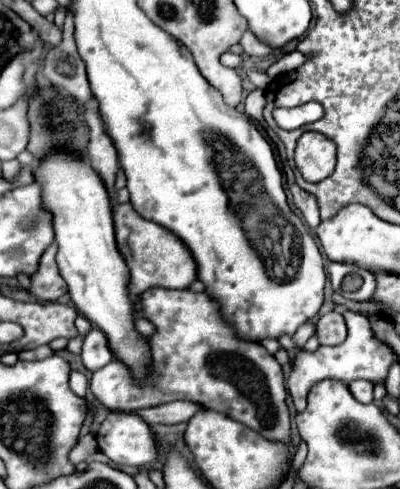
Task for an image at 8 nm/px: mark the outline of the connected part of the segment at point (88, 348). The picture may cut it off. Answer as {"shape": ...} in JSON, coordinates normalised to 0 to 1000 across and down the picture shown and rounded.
{"shape":[[[233,671],[233,679],[223,679],[213,687],[203,736],[208,736],[208,748],[228,761],[258,753],[263,744],[273,744],[283,736],[273,695],[258,687],[258,679],[243,679],[243,671]]]}

